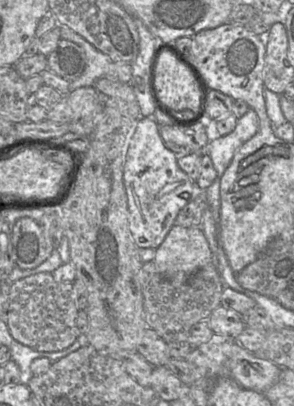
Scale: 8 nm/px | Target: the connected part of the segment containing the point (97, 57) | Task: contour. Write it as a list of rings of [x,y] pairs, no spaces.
[[[60,25],[61,38],[72,41],[79,45],[86,55],[86,66],[83,73],[70,82],[69,92],[80,87],[93,86],[94,83],[108,74],[113,61],[110,57],[88,42],[81,35],[66,25]]]

